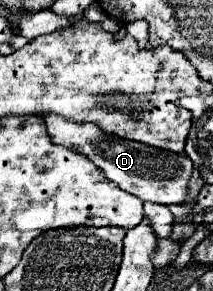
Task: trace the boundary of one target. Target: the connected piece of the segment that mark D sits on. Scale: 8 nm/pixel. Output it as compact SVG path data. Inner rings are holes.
M44 115L42 119L44 119L44 123L48 127L48 133L50 133L54 143L74 147L76 151L82 151L120 189L140 197L142 201L152 201L152 203L160 203L160 205L176 205L176 203L186 201L188 181L192 177L194 163L184 153L178 155L178 153L172 153L172 151L154 149L150 145L142 145L142 143L128 141L128 139L122 139L122 137L116 137L116 135L108 135L92 123L78 125L78 123L66 121L58 115Z

